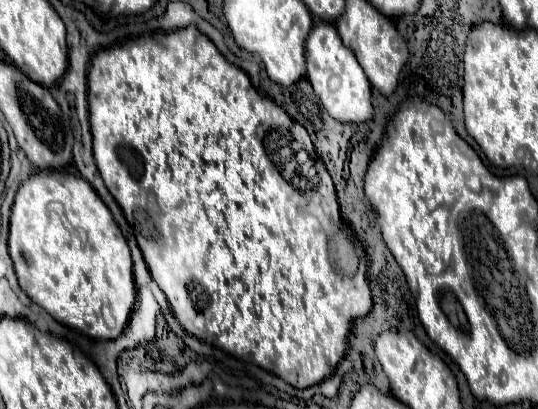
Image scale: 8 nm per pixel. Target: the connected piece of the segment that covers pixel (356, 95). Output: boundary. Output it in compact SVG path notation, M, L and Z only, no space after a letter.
M317 22L305 42L307 58L307 80L311 82L315 94L319 96L323 108L341 122L367 122L373 118L371 106L371 84L363 74L357 58L341 42L337 30L329 22Z

